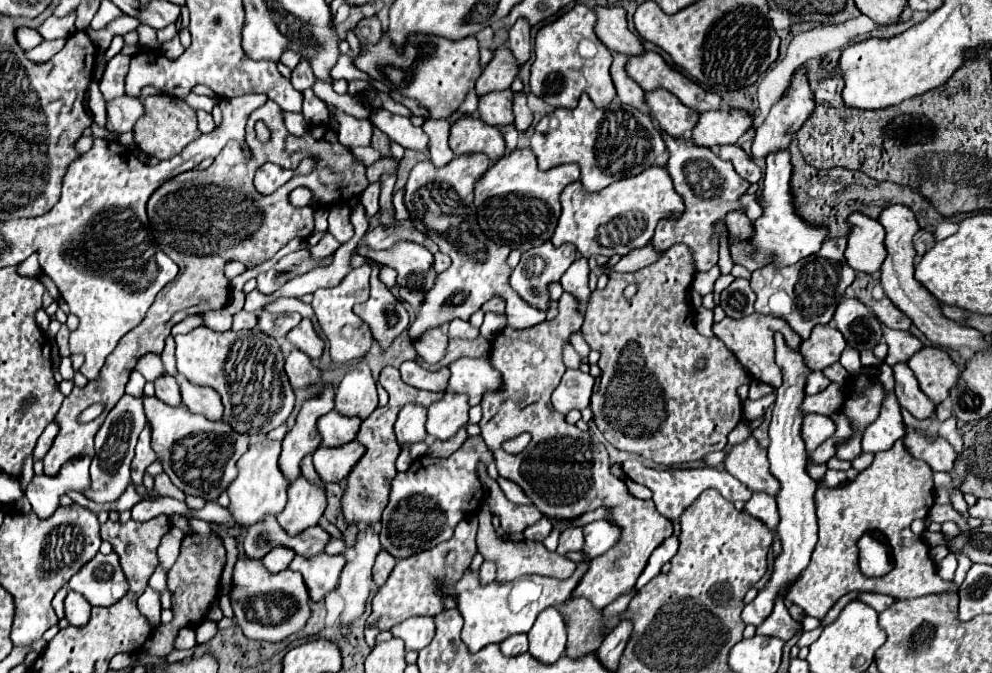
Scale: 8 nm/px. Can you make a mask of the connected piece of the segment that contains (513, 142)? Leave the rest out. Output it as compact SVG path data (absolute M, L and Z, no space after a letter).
M509 125L509 127L501 127L499 131L503 133L503 139L505 139L505 145L507 145L507 153L515 151L517 149L517 137L519 137L517 129L513 125Z

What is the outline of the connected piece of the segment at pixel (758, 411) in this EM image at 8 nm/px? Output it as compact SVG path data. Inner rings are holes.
M775 393L765 395L765 397L757 399L757 401L751 401L751 399L743 401L743 417L745 417L747 421L751 421L751 419L755 419L755 417L761 417L761 415L773 405L773 401L775 401Z

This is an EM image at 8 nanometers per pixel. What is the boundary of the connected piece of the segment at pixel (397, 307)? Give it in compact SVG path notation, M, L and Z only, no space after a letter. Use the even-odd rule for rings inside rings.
M373 269L373 273L371 273L371 297L369 297L363 305L353 307L353 311L369 325L369 329L371 329L375 341L381 343L383 347L387 347L387 345L389 345L399 333L403 333L405 327L409 325L409 315L407 315L403 303L379 281L375 269Z

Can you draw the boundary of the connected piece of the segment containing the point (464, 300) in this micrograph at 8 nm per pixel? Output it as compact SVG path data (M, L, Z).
M461 155L461 159L455 157L451 163L439 169L431 161L421 161L409 173L405 185L405 207L413 225L417 231L435 241L441 253L447 253L453 259L449 271L439 275L437 285L429 291L425 303L419 307L417 319L409 329L411 339L417 339L429 327L441 327L453 319L467 321L477 309L481 309L483 303L495 295L507 303L507 327L521 331L545 321L545 313L527 307L527 303L523 303L509 285L511 267L507 265L507 257L511 249L489 241L477 223L473 187L487 169L489 159L485 159L485 155Z

